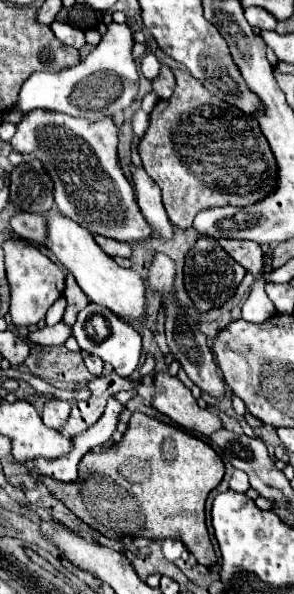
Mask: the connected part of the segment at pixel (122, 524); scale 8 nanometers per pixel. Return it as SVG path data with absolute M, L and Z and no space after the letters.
M133 413L123 433L123 441L115 443L103 451L89 451L79 461L79 479L71 485L59 483L55 479L45 477L43 485L67 507L71 509L83 523L97 529L105 537L147 537L147 539L181 539L185 547L195 555L195 559L209 567L215 563L215 551L205 527L205 499L211 489L219 485L223 479L225 467L221 457L201 439L191 433L161 423L145 413Z

